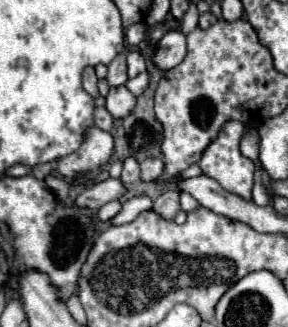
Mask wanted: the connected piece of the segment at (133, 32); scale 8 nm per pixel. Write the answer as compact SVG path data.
M138 22L134 26L126 28L126 42L136 48L142 40L144 40L144 32L146 32L146 22Z

